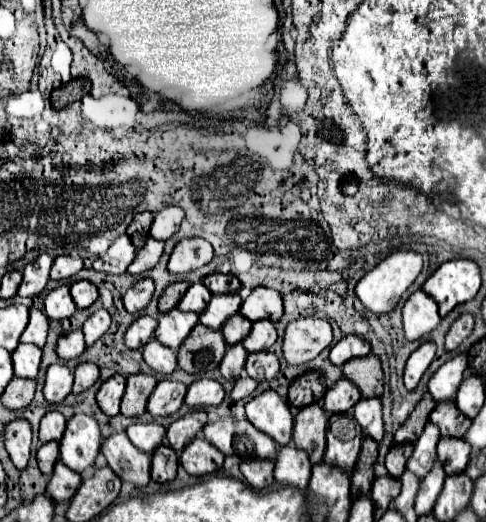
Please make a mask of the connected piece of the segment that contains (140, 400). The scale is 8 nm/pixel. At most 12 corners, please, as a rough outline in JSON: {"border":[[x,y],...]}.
{"border":[[130,375],[120,413],[138,417],[146,411],[158,379]]}

